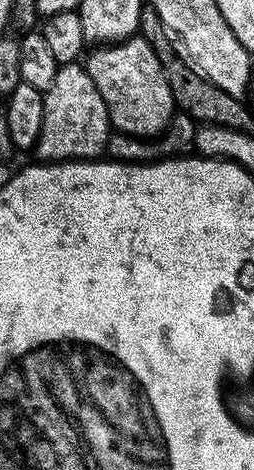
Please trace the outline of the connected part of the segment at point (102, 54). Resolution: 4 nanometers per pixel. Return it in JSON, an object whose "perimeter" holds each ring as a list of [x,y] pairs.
{"perimeter":[[[133,35],[115,45],[93,48],[87,54],[86,68],[90,79],[94,79],[94,87],[98,87],[98,95],[102,95],[102,103],[106,103],[109,126],[117,133],[155,138],[177,112],[162,63],[145,37]]]}

